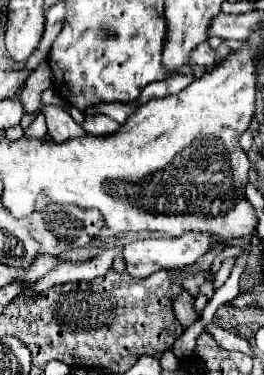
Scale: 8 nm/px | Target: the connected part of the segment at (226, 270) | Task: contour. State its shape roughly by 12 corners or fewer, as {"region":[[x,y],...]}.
{"region":[[236,257],[223,261],[213,283],[216,291],[226,282]]}

